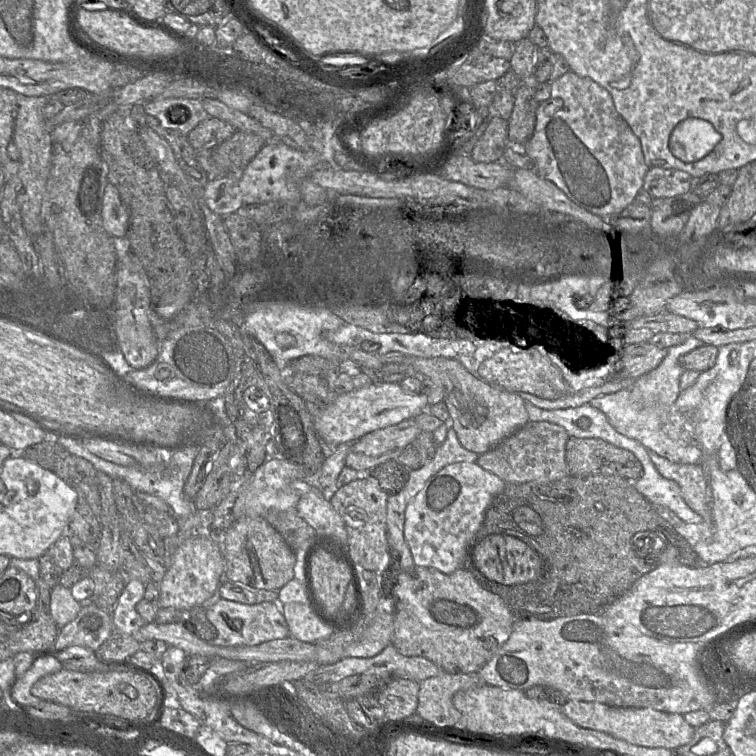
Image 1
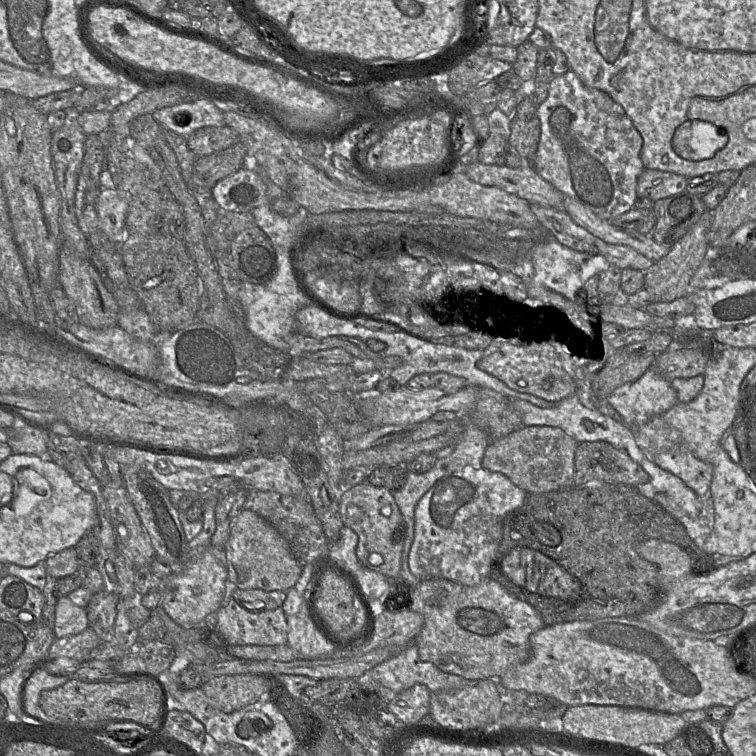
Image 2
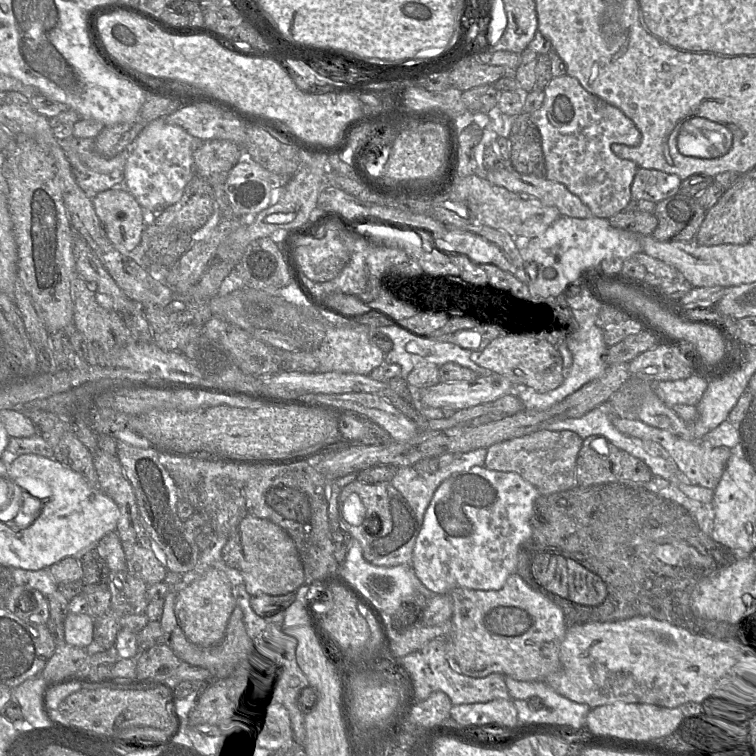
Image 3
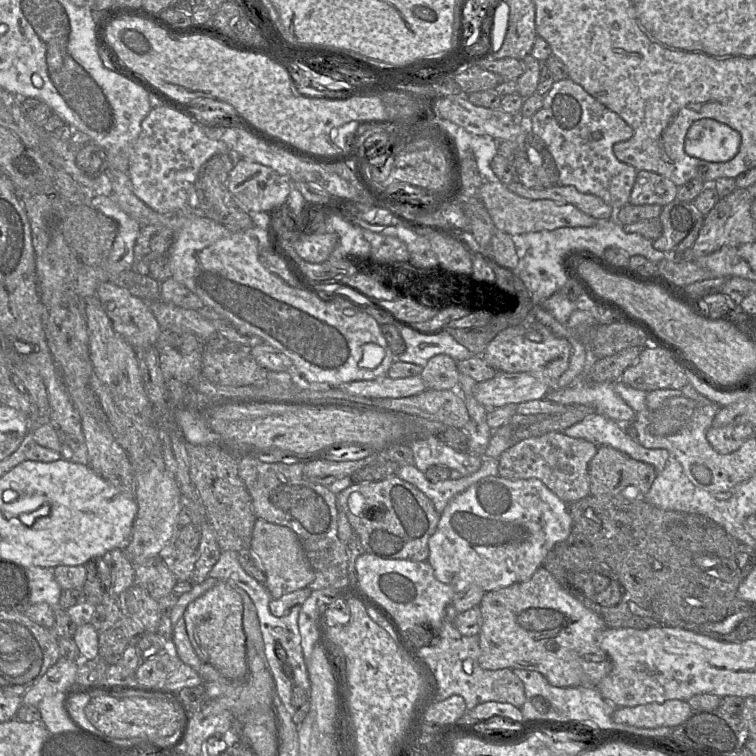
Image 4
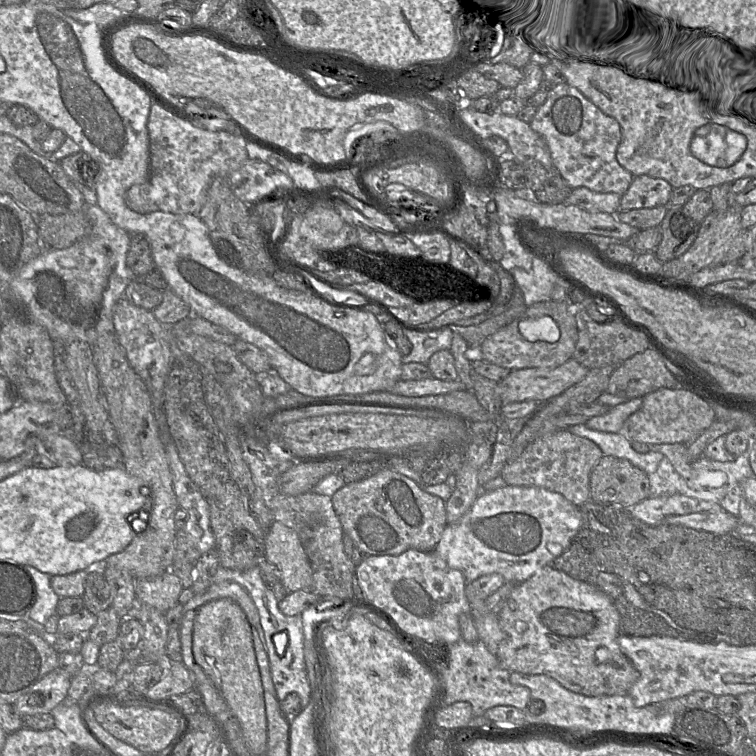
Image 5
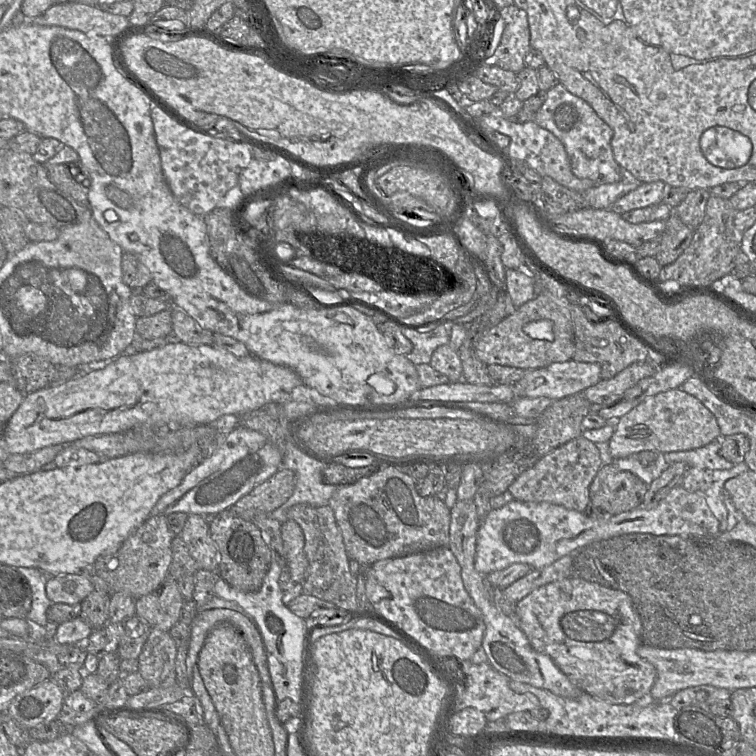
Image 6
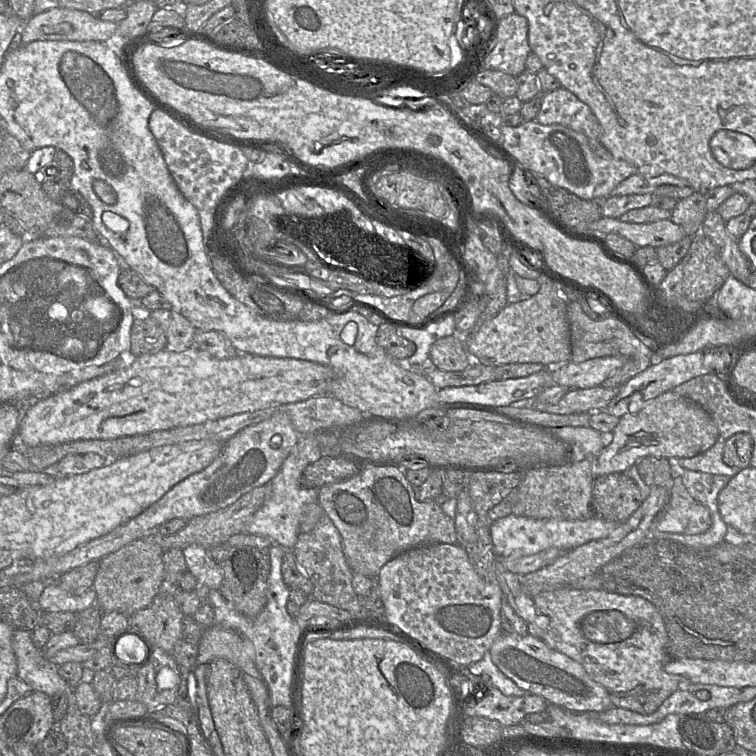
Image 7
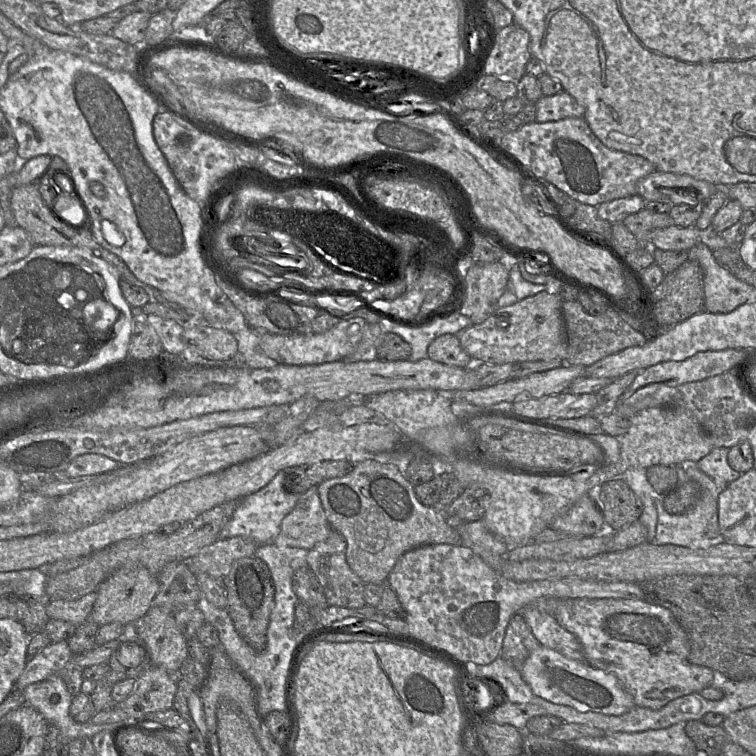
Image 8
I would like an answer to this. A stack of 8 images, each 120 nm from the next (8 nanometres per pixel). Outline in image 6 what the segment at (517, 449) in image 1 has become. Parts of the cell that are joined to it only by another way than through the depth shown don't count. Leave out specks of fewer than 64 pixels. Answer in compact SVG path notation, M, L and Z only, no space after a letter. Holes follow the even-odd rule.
M583 436L558 446L522 472L509 486L512 496L524 502L548 502L586 512L590 507L590 485L603 465L595 443Z

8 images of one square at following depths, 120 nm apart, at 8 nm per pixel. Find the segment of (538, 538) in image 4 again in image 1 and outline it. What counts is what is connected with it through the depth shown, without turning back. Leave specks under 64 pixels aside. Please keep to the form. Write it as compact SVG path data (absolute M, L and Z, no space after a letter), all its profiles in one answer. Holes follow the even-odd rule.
M453 463L431 477L405 511L404 536L415 565L433 568L443 574L451 574L463 568L466 555L482 527L486 510L506 486L501 478L481 468L477 463Z

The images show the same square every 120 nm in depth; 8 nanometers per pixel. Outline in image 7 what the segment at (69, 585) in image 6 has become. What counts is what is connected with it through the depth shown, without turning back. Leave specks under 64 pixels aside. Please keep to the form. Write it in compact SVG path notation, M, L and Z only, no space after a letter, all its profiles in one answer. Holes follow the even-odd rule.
M57 583L48 585L39 597L42 610L77 612L85 610L97 601L94 588L89 588L79 595L71 594L62 589Z

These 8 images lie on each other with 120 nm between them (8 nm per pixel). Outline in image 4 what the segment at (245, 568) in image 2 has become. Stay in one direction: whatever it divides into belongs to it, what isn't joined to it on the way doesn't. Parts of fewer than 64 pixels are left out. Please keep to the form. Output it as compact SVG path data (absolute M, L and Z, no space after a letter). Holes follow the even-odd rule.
M256 519L250 551L264 568L265 587L272 599L308 587L315 580L315 573L305 556L296 534L288 527L273 524L263 519Z

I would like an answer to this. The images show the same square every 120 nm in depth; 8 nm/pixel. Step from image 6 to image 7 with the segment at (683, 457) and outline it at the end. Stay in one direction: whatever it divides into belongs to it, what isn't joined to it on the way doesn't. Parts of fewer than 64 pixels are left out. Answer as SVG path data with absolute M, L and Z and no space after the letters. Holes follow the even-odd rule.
M718 439L710 449L697 456L677 459L674 462L674 468L678 471L690 470L733 478L741 469L730 467L724 463L724 443L724 439Z

